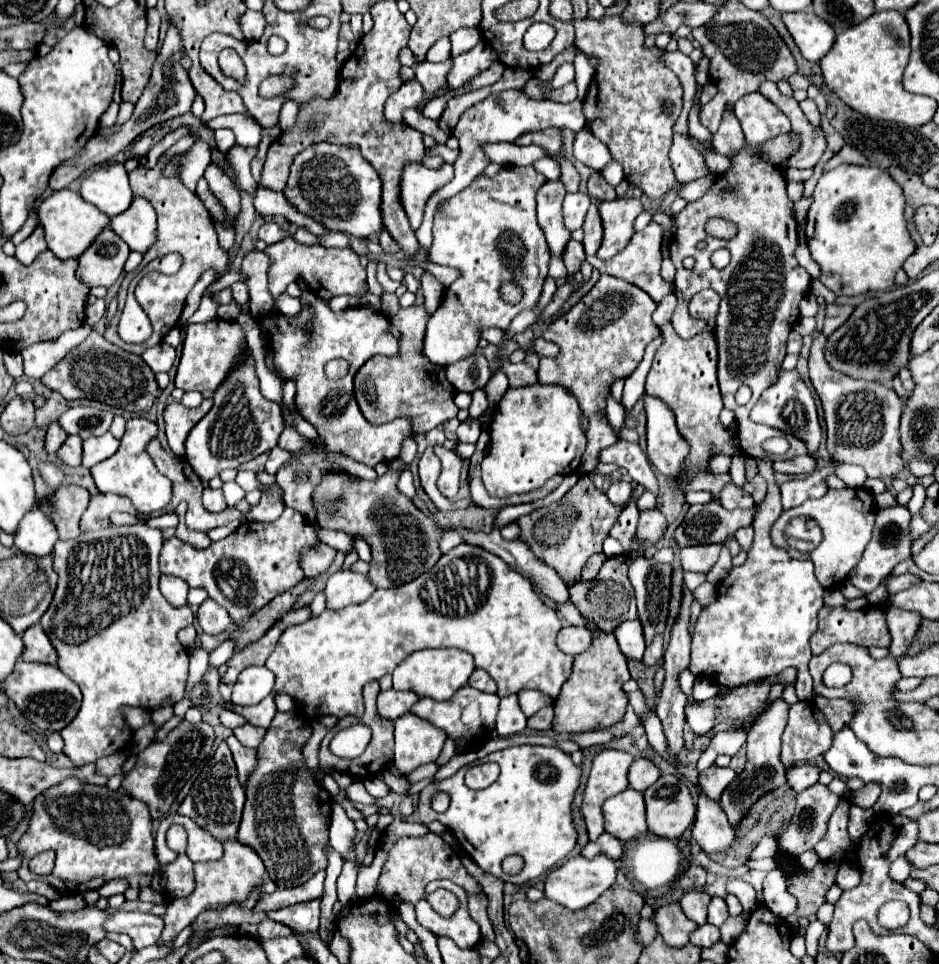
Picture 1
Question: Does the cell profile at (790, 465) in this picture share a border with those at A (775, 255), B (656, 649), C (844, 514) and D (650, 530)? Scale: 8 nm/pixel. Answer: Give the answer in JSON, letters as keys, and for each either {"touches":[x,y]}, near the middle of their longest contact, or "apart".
{"A":{"touches":[789,458]},"B":"apart","C":"apart","D":"apart"}

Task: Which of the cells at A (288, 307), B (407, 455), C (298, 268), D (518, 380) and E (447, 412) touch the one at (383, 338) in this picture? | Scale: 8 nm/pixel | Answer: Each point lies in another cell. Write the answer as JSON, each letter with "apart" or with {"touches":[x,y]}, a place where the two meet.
{"A":{"touches":[301,308]},"B":{"touches":[400,445]},"C":{"touches":[369,308]},"D":"apart","E":{"touches":[357,401]}}

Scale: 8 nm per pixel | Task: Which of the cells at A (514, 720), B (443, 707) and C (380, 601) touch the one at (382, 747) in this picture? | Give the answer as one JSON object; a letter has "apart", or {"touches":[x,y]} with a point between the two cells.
{"A":"apart","B":"apart","C":{"touches":[362,702]}}

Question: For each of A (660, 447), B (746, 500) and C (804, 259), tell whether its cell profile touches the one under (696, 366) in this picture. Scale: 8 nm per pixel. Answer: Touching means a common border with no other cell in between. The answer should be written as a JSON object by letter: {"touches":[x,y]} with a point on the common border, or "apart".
{"A":{"touches":[676,427]},"B":{"touches":[722,488]},"C":"apart"}

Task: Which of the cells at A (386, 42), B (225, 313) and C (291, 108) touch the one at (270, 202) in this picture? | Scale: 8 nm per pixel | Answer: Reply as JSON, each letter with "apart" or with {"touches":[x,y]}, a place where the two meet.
{"A":{"touches":[270,189]},"B":"apart","C":"apart"}

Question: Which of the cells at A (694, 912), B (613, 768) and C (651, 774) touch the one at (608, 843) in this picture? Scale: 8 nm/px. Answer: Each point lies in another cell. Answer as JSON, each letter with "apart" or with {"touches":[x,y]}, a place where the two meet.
{"A":"apart","B":{"touches":[598,837]},"C":"apart"}

